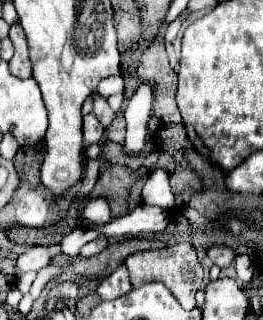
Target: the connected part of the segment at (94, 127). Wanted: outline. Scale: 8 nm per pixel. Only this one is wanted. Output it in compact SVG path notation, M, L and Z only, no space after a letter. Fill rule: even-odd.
M94 114L84 116L84 150L90 144L98 144L102 136L104 136L104 126L96 120L96 116Z

